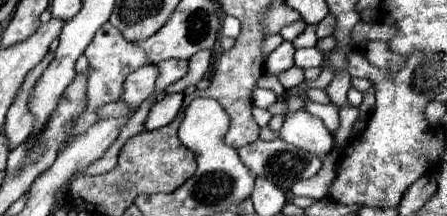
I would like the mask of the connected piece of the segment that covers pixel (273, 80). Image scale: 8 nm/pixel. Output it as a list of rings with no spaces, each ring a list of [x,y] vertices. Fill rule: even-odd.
[[[267,72],[262,73],[262,75],[259,77],[257,87],[268,88],[274,91],[278,99],[281,99],[286,91],[280,81],[278,81],[277,77]]]

